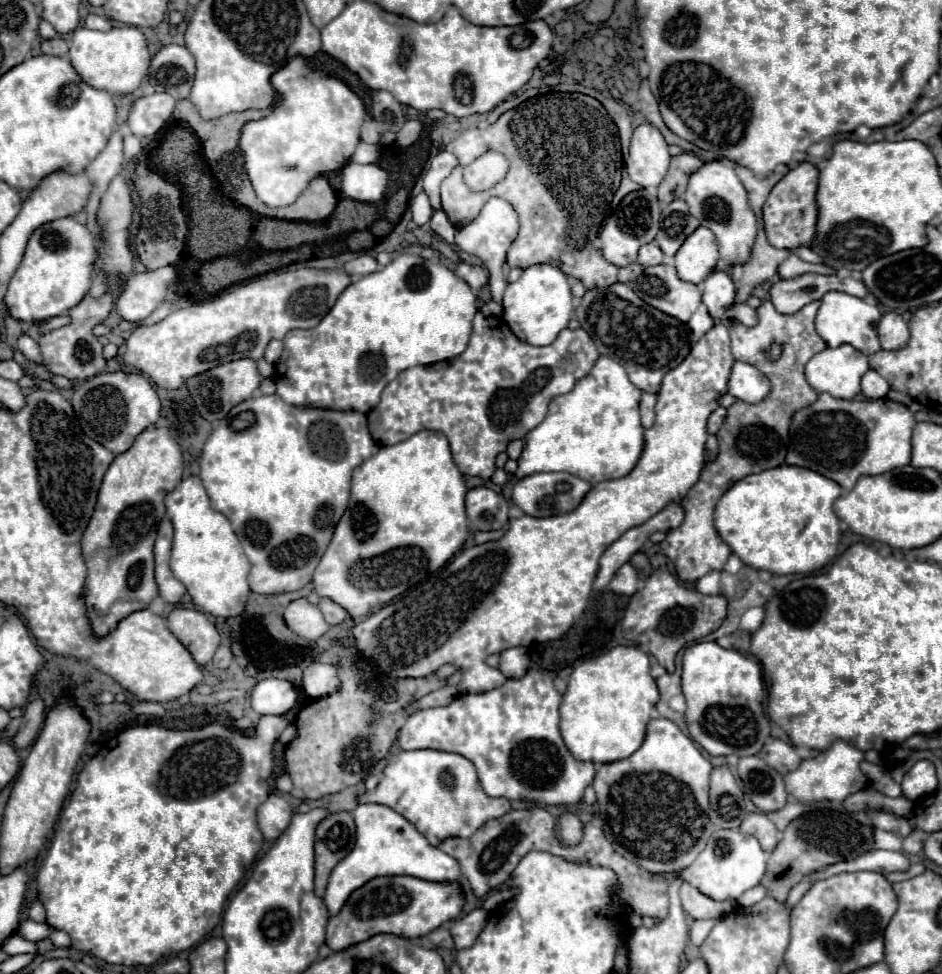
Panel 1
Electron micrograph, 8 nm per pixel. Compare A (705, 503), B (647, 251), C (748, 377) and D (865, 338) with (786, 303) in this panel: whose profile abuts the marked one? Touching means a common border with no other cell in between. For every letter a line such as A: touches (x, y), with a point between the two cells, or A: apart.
A: touches (792, 313)
B: apart
C: apart
D: touches (845, 293)

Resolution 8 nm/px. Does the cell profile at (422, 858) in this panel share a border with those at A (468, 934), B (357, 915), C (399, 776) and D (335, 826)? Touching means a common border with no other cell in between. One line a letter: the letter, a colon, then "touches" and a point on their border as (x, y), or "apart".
A: apart
B: touches (395, 875)
C: touches (403, 817)
D: touches (345, 856)

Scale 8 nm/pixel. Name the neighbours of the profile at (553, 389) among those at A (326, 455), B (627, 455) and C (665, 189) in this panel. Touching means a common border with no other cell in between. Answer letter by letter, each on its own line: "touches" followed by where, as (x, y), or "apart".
A: touches (370, 433)
B: touches (560, 395)
C: apart

